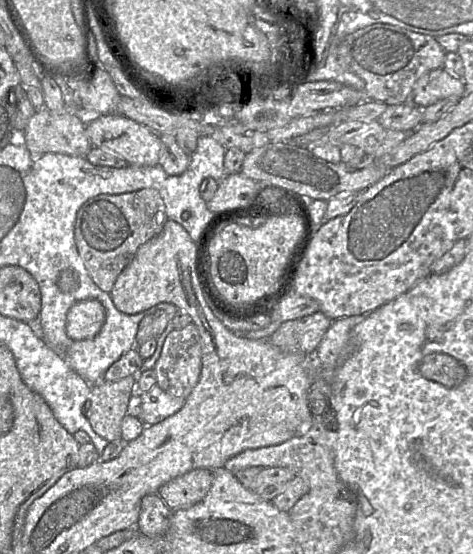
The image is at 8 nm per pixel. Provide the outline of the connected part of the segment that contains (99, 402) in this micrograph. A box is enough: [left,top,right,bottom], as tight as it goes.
[85,377,136,442]

